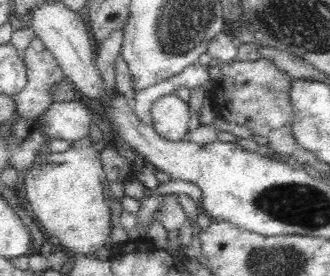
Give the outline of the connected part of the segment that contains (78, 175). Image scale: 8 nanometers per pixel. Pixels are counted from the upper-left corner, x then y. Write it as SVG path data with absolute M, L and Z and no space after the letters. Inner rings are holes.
M85 136L85 138L79 138L76 142L71 143L71 148L65 150L65 152L57 152L57 153L49 153L42 157L37 163L36 166L30 168L20 180L21 185L23 186L23 198L27 204L27 209L29 210L31 216L35 218L35 221L42 228L42 231L45 232L49 237L54 239L59 246L65 247L66 249L71 249L76 254L81 256L86 256L87 254L91 254L95 252L95 250L99 250L101 246L105 246L109 244L108 236L112 234L111 228L111 210L109 209L108 199L105 198L105 194L103 193L103 187L101 182L105 177L104 166L100 157L100 150L105 150L105 146L103 143L100 145L96 145L95 147L91 144L89 140L89 136Z

